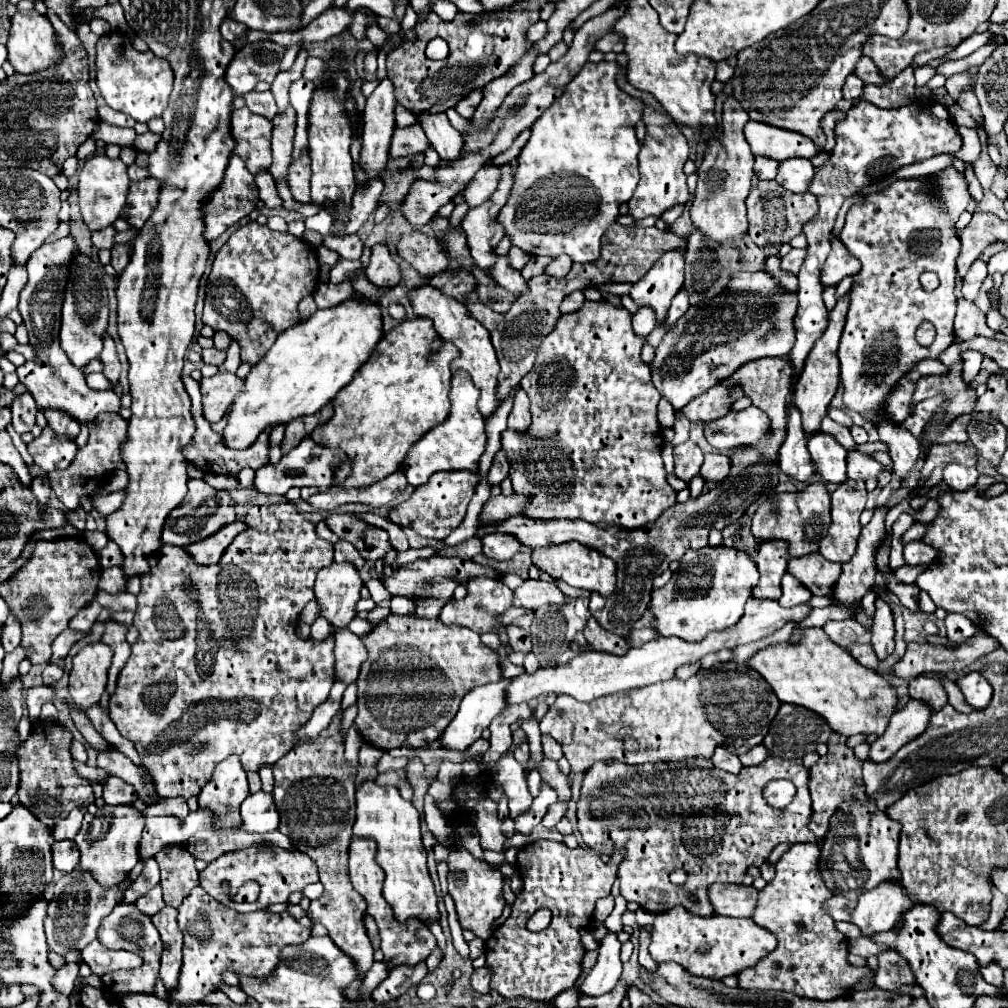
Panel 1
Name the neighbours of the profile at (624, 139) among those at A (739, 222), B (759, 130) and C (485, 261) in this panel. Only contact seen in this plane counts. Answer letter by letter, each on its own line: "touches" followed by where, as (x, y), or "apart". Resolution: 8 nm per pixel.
A: apart
B: apart
C: touches (504, 205)

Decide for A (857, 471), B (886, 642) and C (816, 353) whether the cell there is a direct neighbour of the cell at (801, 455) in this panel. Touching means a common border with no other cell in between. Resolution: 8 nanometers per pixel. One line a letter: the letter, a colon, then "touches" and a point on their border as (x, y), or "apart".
A: apart
B: apart
C: touches (800, 418)

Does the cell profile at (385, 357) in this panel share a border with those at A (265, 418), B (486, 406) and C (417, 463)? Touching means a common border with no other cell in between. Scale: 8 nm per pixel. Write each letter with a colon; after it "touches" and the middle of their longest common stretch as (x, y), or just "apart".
A: touches (359, 368)
B: touches (442, 340)
C: touches (434, 425)

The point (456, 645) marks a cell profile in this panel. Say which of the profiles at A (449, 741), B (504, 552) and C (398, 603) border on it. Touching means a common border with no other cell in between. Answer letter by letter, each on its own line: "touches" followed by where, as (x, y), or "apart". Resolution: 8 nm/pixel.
A: touches (462, 699)
B: apart
C: touches (402, 614)

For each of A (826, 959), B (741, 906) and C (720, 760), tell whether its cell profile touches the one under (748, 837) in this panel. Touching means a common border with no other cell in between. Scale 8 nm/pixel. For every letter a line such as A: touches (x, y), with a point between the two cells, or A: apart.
A: touches (804, 842)
B: touches (716, 883)
C: touches (724, 770)

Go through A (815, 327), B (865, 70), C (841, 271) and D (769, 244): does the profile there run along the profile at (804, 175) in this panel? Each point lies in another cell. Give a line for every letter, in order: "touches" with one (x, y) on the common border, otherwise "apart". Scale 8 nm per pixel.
A: touches (812, 178)
B: apart
C: apart
D: touches (789, 190)

